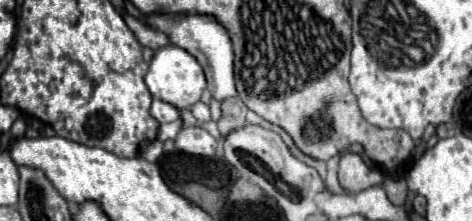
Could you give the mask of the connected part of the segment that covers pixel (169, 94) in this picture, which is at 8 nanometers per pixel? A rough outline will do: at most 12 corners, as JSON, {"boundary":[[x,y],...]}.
{"boundary":[[169,43],[145,75],[153,97],[183,111],[201,99],[203,67]]}

